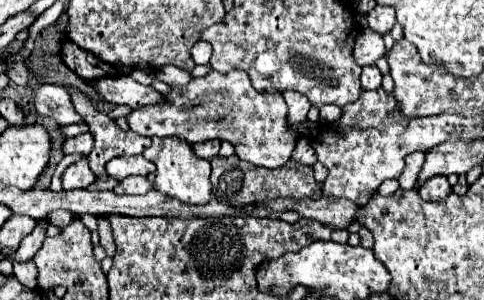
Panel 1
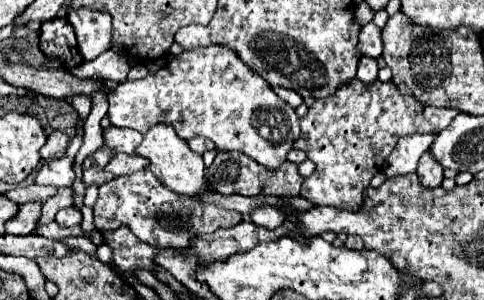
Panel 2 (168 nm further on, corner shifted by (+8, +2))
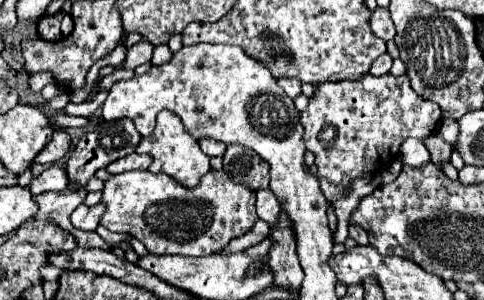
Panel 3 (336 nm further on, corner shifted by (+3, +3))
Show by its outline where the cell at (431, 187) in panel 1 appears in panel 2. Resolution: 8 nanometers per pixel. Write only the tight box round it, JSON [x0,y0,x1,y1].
[418,153,444,187]

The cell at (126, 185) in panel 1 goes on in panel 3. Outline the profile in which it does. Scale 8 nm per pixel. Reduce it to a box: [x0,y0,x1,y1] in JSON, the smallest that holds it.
[101,170,257,256]

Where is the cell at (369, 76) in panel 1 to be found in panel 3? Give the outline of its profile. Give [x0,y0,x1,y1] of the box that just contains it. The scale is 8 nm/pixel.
[369,54,393,76]

